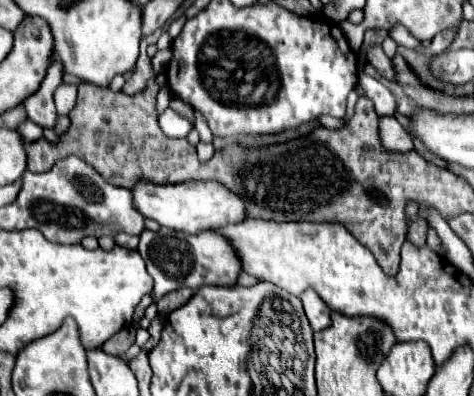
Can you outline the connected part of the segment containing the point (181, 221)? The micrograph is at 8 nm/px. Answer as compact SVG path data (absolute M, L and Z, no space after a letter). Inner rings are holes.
M215 180L181 182L173 186L155 186L149 182L139 182L133 190L133 198L139 212L145 218L153 218L165 228L173 228L189 234L199 234L201 230L219 230L249 218L245 200Z

